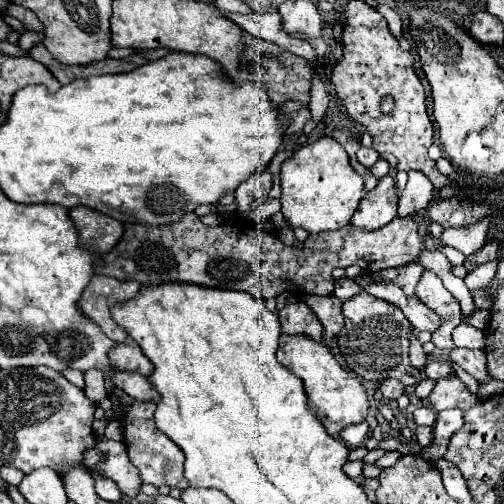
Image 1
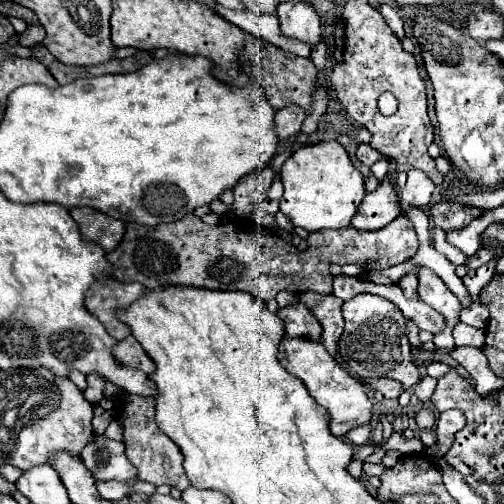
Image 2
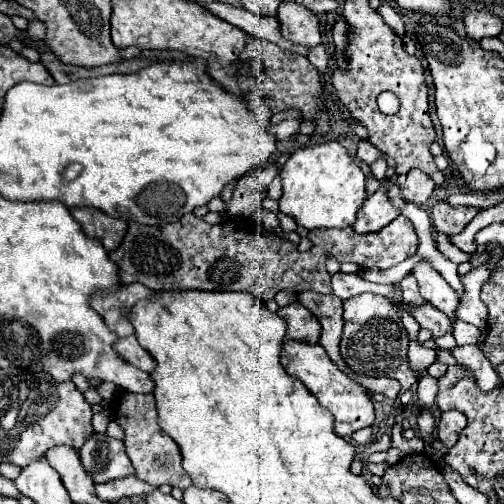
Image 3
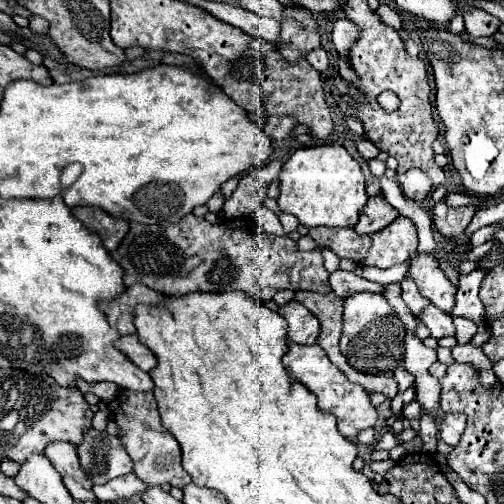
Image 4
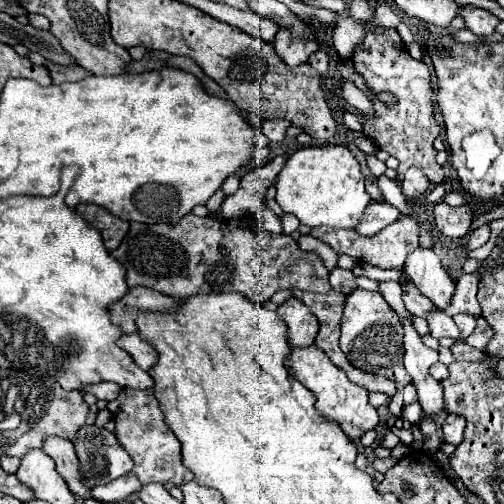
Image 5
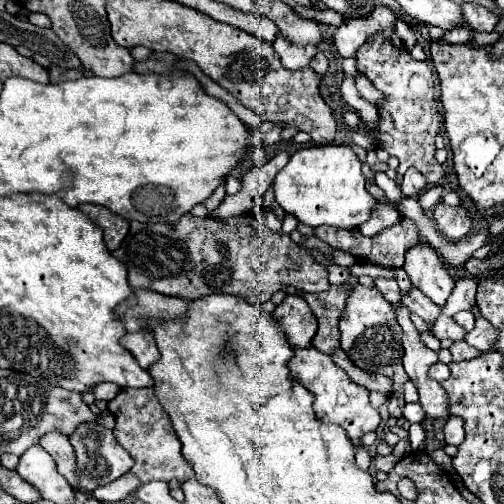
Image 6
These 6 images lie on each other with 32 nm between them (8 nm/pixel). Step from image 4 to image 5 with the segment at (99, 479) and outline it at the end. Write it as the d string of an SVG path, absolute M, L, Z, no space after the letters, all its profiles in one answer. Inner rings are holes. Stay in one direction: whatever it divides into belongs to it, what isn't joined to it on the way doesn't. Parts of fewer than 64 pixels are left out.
M82 426L72 440L80 460L82 482L88 488L108 484L132 470L130 454L120 446L116 436L100 426Z

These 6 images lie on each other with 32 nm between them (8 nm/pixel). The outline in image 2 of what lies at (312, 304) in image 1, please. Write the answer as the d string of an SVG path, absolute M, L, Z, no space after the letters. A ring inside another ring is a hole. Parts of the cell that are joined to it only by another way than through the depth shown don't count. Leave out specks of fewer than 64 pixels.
M302 292L300 302L308 310L312 310L312 314L322 324L322 328L324 328L322 344L328 350L328 354L332 354L332 358L336 358L338 340L340 340L340 334L342 334L342 328L344 328L342 300L336 298L334 294L324 296L324 294L318 294L318 292Z

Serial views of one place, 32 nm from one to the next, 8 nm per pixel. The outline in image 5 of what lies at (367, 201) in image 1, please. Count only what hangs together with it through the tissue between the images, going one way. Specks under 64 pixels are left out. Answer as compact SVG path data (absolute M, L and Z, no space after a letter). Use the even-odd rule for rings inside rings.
M372 202L368 208L368 216L360 222L360 226L356 226L356 232L360 232L362 236L374 236L386 226L394 224L398 218L400 218L398 208L390 206L388 202Z

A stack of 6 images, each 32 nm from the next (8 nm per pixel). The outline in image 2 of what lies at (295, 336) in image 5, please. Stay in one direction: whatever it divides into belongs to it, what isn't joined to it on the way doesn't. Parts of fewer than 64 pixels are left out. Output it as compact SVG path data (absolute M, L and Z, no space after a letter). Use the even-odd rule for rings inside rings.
M292 304L286 308L280 308L276 312L282 322L284 322L284 330L286 336L290 338L306 338L312 342L320 342L320 334L322 334L322 326L316 320L316 316L304 306L304 304Z

